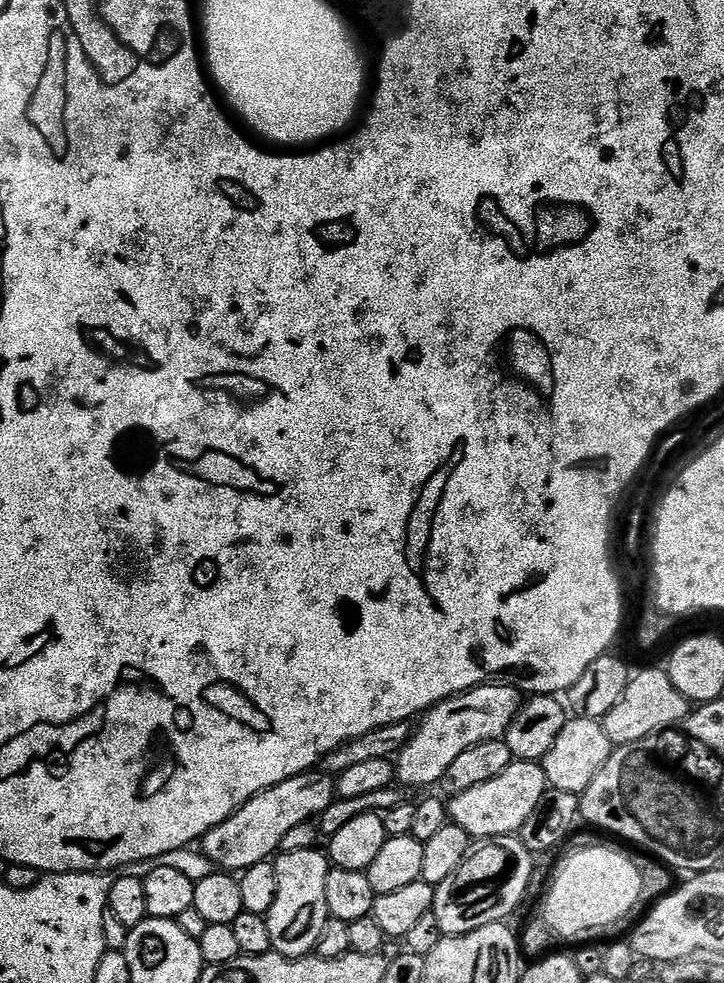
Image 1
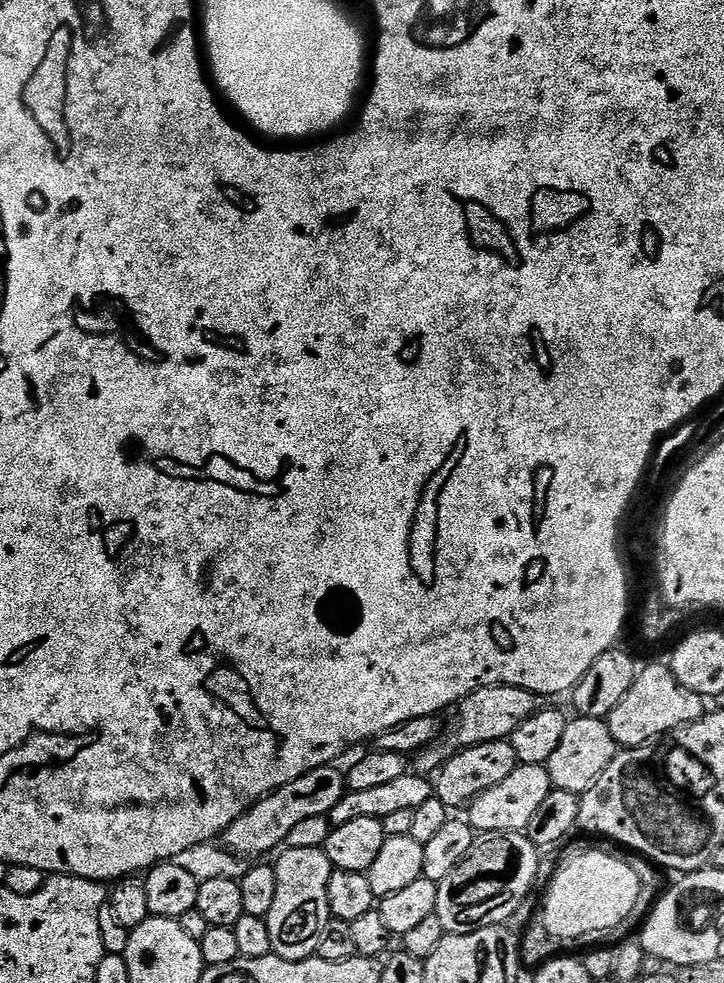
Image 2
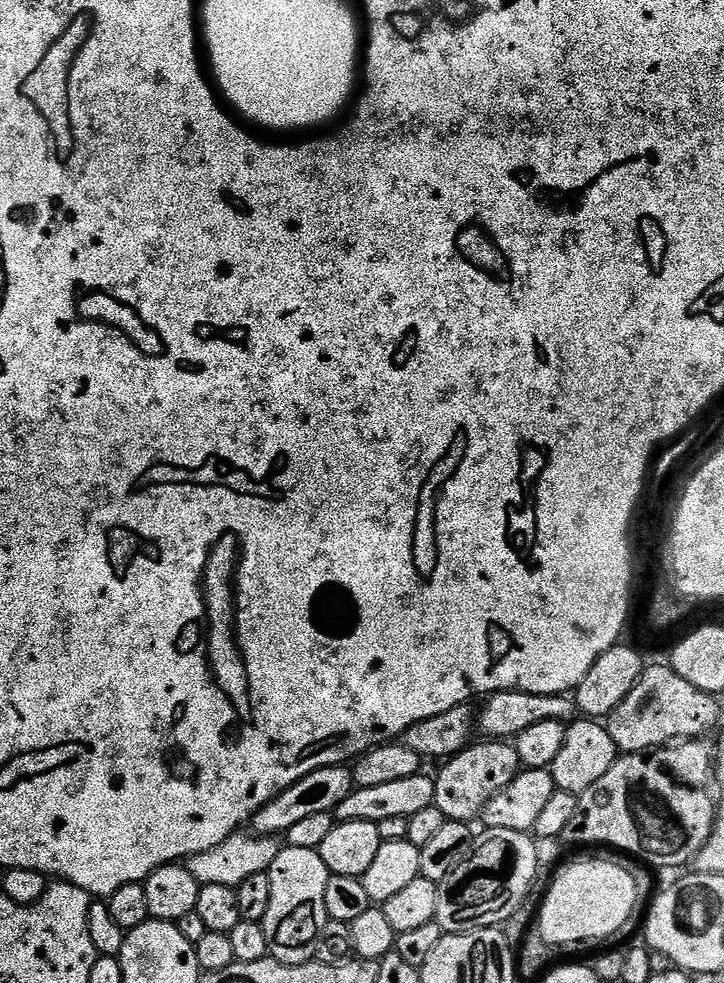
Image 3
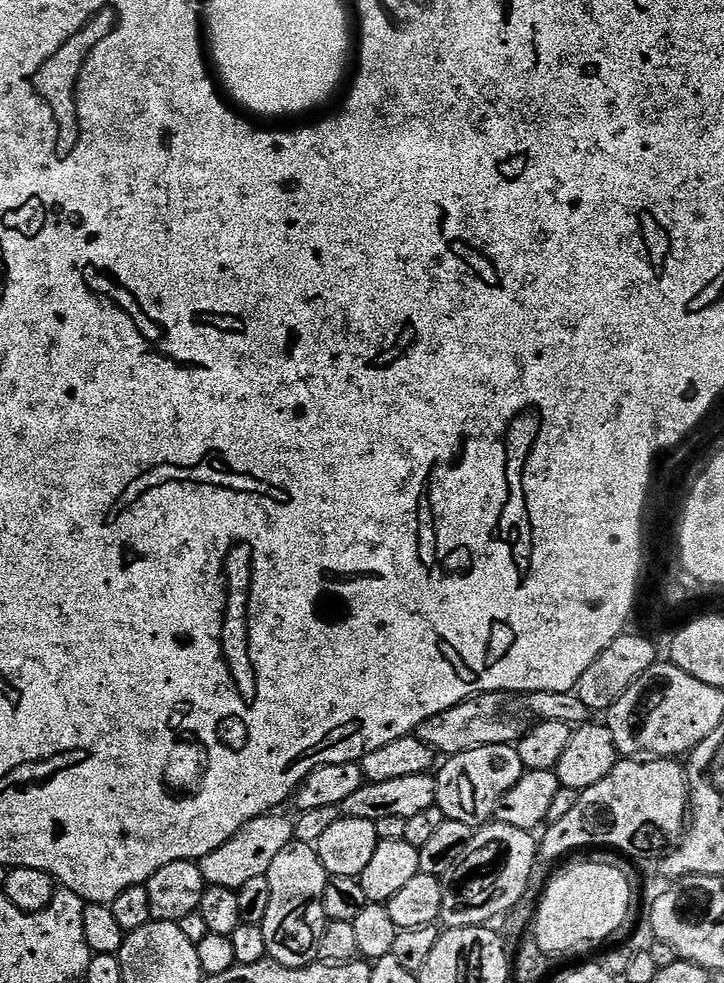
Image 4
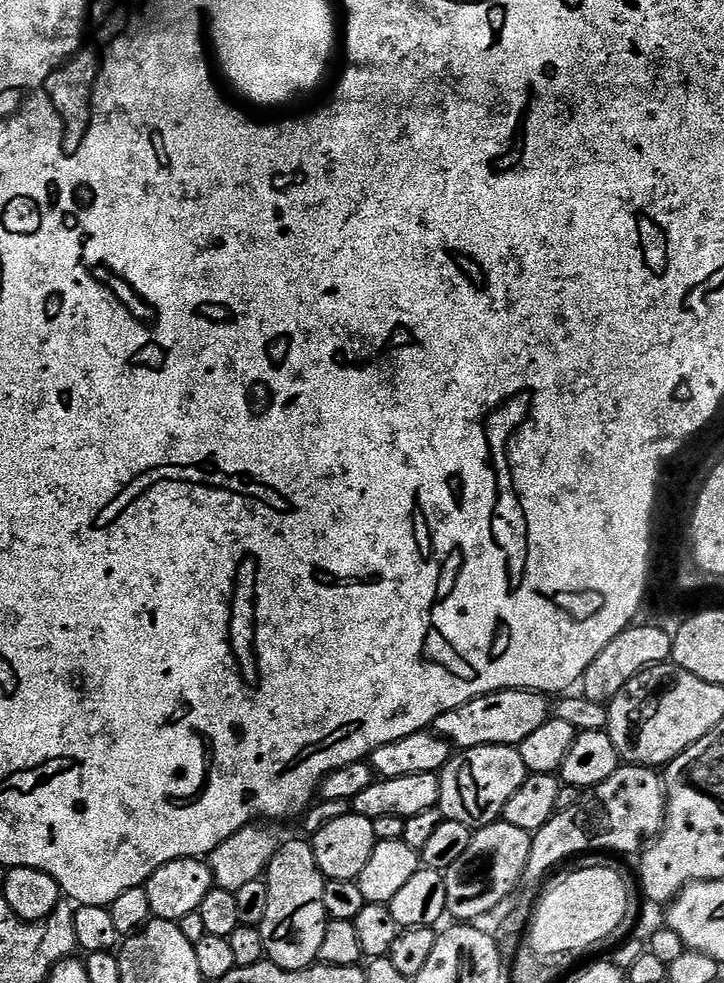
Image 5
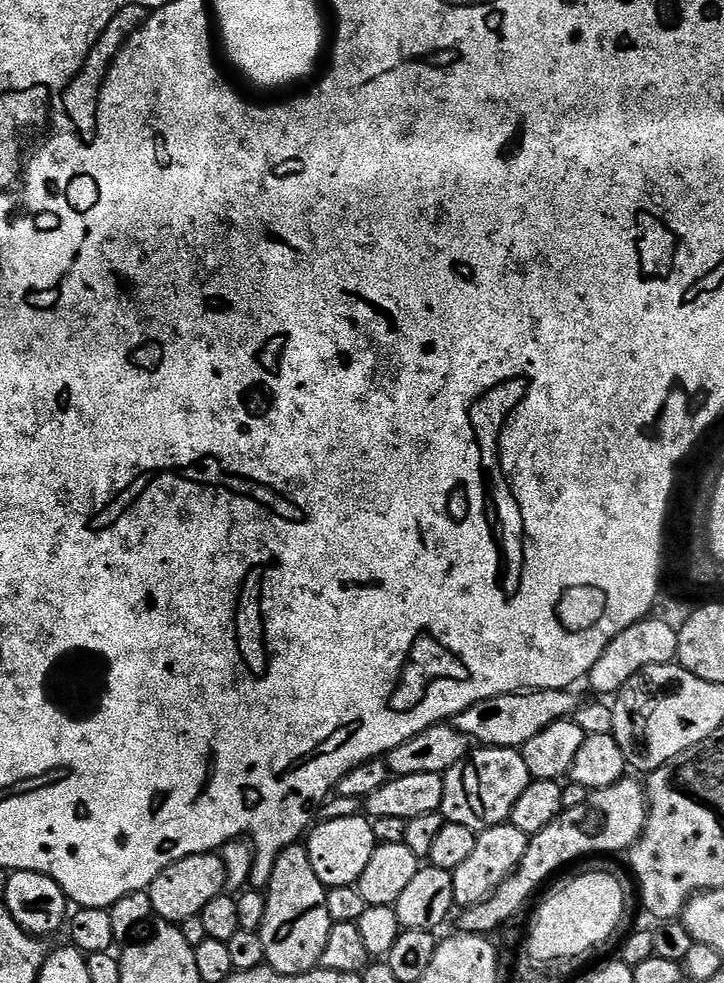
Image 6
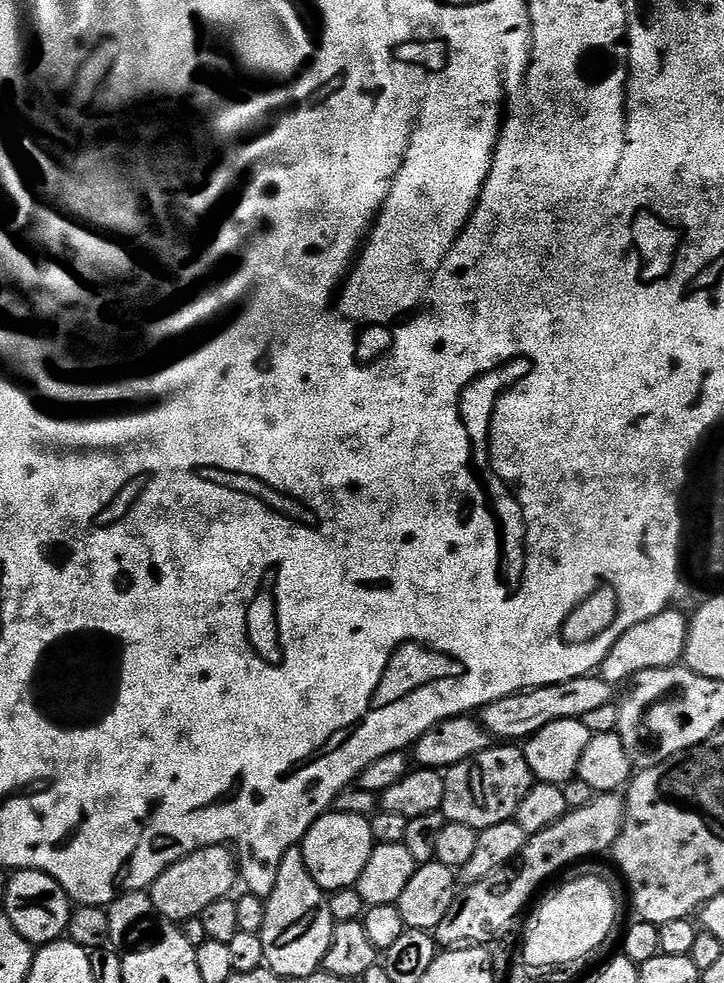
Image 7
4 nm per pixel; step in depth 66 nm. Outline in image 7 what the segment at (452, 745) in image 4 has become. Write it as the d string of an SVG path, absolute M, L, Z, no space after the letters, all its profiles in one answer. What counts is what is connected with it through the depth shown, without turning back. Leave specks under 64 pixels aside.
M596 674L579 676L570 682L551 684L541 688L533 688L522 692L515 692L501 700L495 700L479 709L478 719L480 727L485 728L489 737L500 742L524 742L542 726L550 726L550 722L559 720L579 720L593 710L599 710L602 706L613 703L613 685L608 684Z

